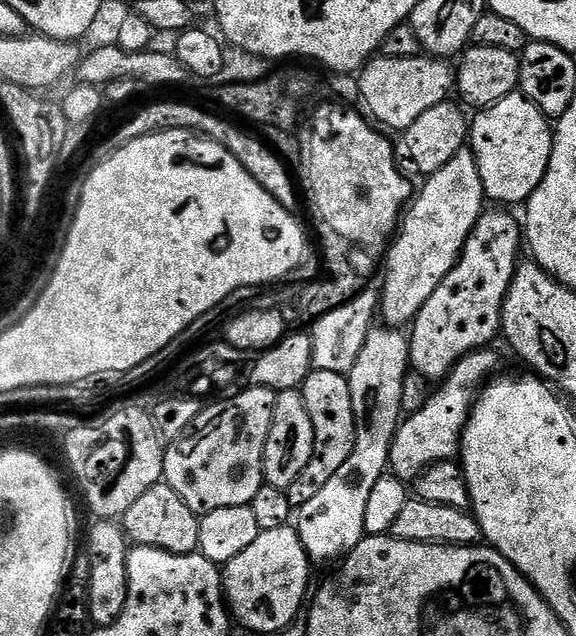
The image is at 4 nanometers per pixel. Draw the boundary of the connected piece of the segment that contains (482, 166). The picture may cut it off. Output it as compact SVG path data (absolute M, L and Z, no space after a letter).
M520 91L508 93L499 103L488 105L476 116L469 126L467 145L473 150L486 198L505 207L520 206L543 183L553 146L550 118L541 114L539 107Z

